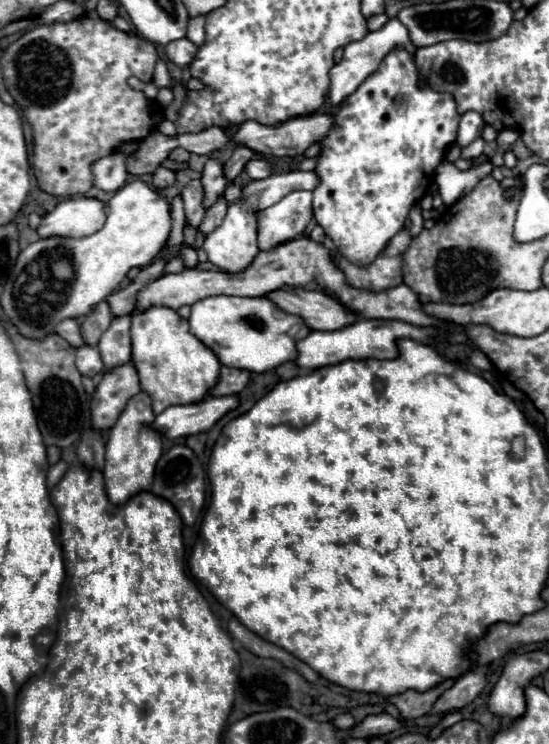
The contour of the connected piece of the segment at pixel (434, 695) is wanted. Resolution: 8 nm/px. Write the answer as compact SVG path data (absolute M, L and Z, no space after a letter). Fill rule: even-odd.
M445 679L443 683L435 685L435 687L429 689L429 691L423 691L423 693L421 693L421 691L409 689L409 691L405 691L405 693L401 693L401 695L389 697L387 701L393 703L393 705L399 709L399 713L401 713L401 717L403 717L405 721L411 721L411 719L417 719L417 717L429 713L431 707L433 707L433 703L435 703L435 699L439 699L439 695L441 695L443 691L447 691L453 683L455 683L453 679Z

